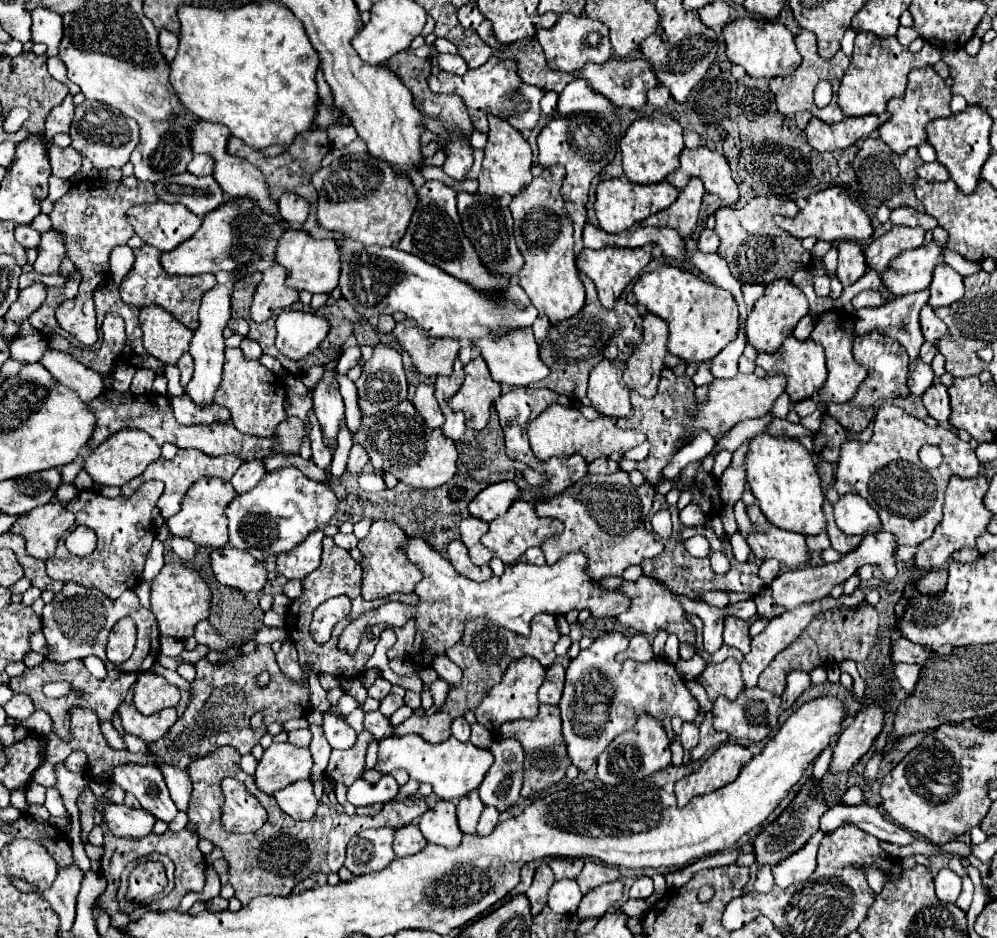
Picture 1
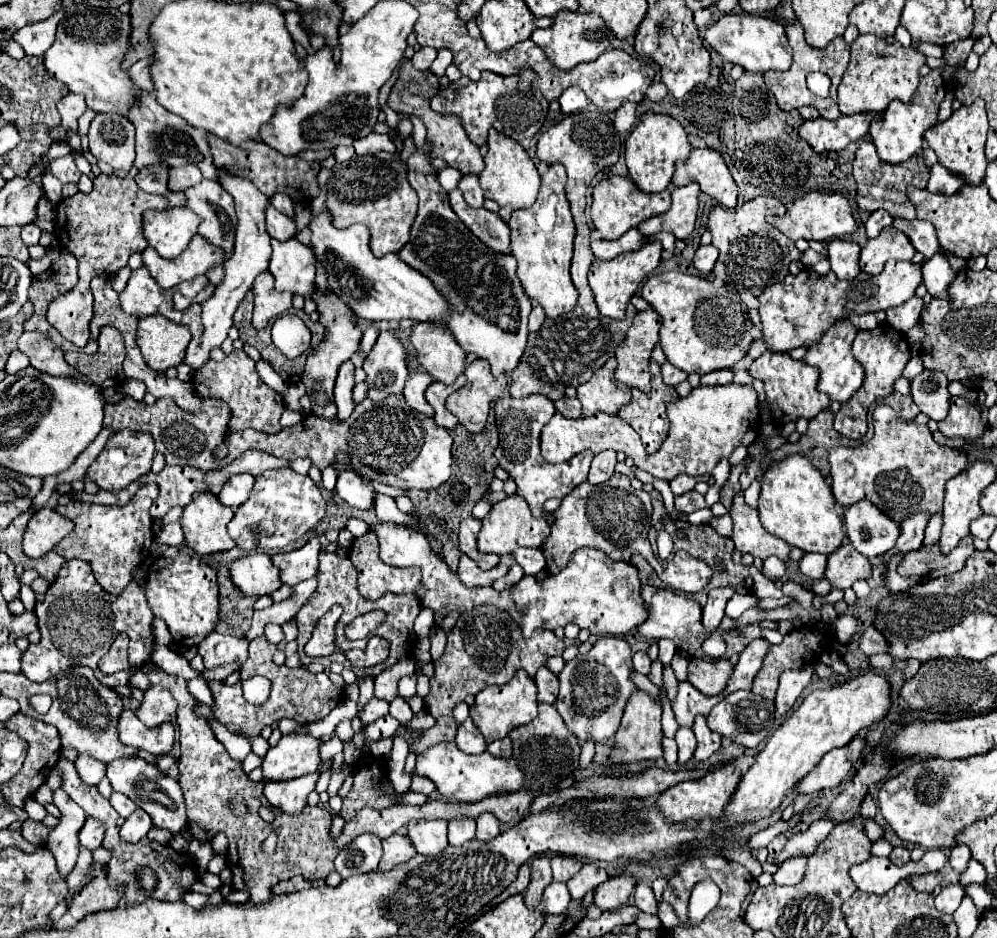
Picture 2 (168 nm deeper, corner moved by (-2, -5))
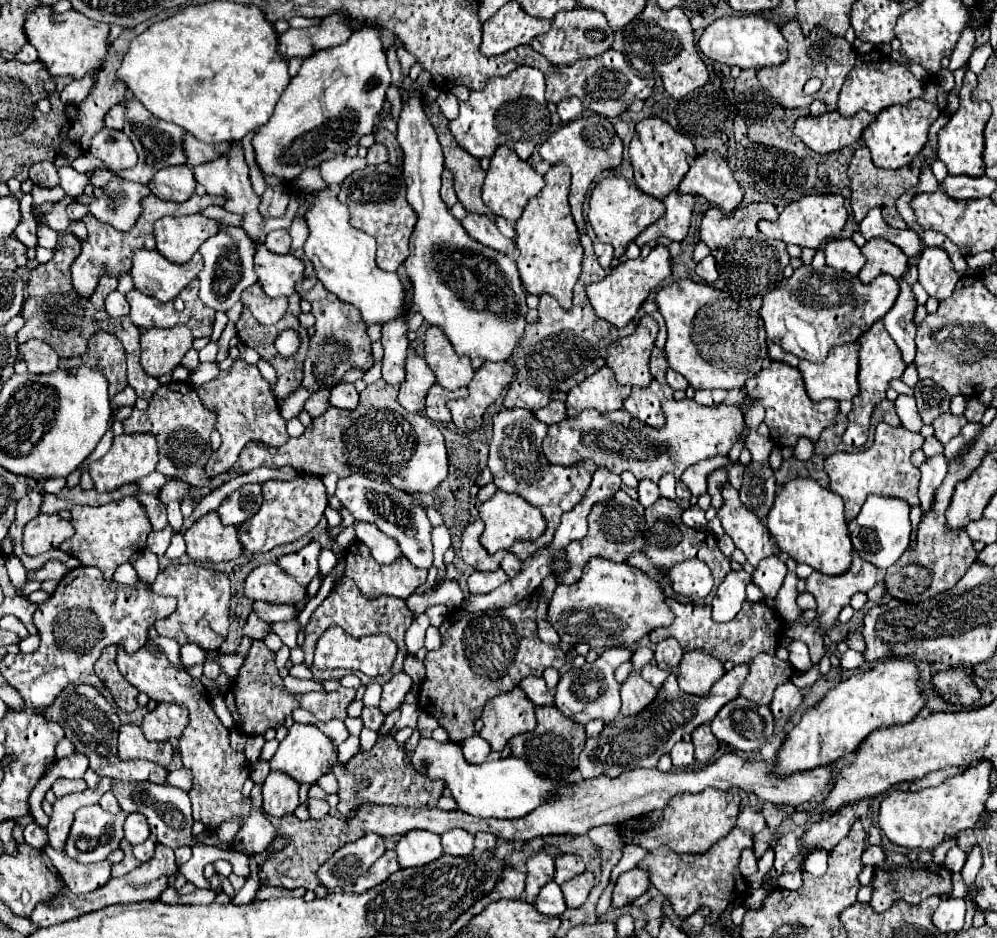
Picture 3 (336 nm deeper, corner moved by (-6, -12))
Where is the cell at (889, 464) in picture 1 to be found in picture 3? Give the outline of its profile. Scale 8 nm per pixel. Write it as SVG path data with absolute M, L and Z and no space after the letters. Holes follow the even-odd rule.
M880 422L876 428L874 444L868 450L862 452L836 452L824 460L826 474L830 478L828 490L838 494L844 500L846 506L846 520L854 520L860 512L860 506L864 504L868 494L878 496L896 496L906 500L910 506L918 504L918 482L920 482L920 470L912 464L910 456L914 450L922 446L924 438L918 432L910 432L902 426L892 428L886 422Z

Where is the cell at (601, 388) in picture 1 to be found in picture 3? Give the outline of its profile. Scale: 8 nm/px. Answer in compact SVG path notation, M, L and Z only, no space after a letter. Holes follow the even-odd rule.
M604 366L594 376L588 376L588 380L580 382L576 388L568 392L566 398L566 414L578 416L582 410L598 410L598 412L610 412L620 410L624 396L628 396L630 386L620 386L614 378L614 372Z

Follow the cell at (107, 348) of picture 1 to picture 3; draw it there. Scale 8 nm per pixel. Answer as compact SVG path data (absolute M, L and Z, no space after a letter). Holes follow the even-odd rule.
M96 332L88 340L88 350L84 352L84 356L60 358L58 368L68 370L68 368L74 368L80 364L90 364L90 366L96 366L104 372L104 376L108 378L110 396L114 396L116 392L120 392L128 386L124 346L116 336L112 336L108 332Z

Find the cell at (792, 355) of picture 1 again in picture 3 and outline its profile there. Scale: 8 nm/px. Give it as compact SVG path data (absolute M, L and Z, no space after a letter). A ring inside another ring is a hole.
M772 362L768 368L760 370L760 374L756 376L756 388L748 394L748 398L758 400L764 406L764 424L770 428L770 438L780 446L796 446L800 438L818 442L822 430L832 426L838 414L838 403L835 400L812 402L804 390L804 380L798 368L792 368L784 362Z

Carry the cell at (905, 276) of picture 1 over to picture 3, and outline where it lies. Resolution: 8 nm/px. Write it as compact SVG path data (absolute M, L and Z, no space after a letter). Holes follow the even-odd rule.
M800 266L790 278L782 280L778 288L764 294L760 316L766 334L774 344L798 358L820 362L830 348L856 342L858 336L870 330L870 326L894 306L898 292L898 280L886 274L862 284L858 276L836 272L830 266Z

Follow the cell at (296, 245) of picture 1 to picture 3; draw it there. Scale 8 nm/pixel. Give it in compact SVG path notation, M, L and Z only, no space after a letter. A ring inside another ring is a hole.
M258 246L254 254L254 268L258 274L258 284L264 294L274 296L290 296L294 294L294 284L304 278L304 262L294 258L292 254L274 254L268 248Z

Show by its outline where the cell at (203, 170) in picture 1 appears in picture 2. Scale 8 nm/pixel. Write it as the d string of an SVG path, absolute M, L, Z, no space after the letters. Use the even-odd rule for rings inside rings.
M184 165L178 169L170 171L170 181L168 181L168 189L172 191L184 191L196 183L202 181L202 173L196 165Z

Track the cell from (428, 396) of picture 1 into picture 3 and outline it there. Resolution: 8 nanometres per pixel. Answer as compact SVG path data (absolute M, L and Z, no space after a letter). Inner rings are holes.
M408 354L406 358L406 378L400 384L398 402L408 412L422 412L424 398L428 388L436 382L434 372L428 368L424 358L418 358L416 354Z

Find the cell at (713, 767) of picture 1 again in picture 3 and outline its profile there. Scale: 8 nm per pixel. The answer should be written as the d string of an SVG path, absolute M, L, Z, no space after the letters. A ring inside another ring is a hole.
M708 788L700 794L678 794L668 802L662 820L652 830L638 834L636 826L632 826L630 822L622 830L626 832L624 842L640 844L646 850L668 846L670 850L676 850L678 854L704 854L712 844L722 840L734 828L738 812L740 812L740 790L736 788L730 788L726 792Z

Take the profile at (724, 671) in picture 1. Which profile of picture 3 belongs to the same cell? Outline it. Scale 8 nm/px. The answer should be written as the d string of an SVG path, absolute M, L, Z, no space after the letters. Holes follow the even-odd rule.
M702 648L684 652L678 666L678 684L686 694L708 694L720 676L724 676L724 668L718 658Z

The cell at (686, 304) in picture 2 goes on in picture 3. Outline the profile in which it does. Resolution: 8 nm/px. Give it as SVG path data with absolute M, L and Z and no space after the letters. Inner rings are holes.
M680 280L672 282L666 288L660 288L656 292L656 304L658 310L666 322L668 328L668 340L666 340L666 360L672 370L682 374L688 384L694 390L700 388L722 388L722 390L734 390L742 388L746 380L754 378L762 370L762 360L768 356L768 342L762 318L754 304L748 300L734 300L734 292L730 288L716 290L708 284L692 282L692 280Z

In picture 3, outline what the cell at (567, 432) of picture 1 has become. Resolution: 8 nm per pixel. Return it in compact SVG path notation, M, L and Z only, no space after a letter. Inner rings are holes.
M690 398L664 400L662 410L666 416L664 428L648 428L624 410L604 414L588 410L580 412L576 418L564 418L562 422L548 426L548 434L542 440L544 456L560 466L576 466L594 460L598 468L608 468L616 474L628 470L638 480L652 482L658 482L666 472L672 472L676 476L676 498L688 500L692 494L680 480L682 472L700 460L728 454L744 428L744 418L738 406L700 406Z

